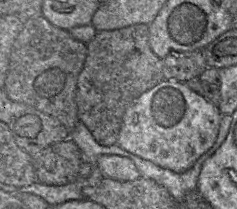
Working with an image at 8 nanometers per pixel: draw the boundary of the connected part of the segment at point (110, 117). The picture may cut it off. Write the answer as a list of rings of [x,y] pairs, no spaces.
[[[135,24],[121,29],[97,31],[94,38],[87,43],[87,57],[77,81],[76,104],[79,121],[87,127],[98,144],[117,144],[123,115],[129,105],[163,80],[163,61],[150,48],[148,25]]]

